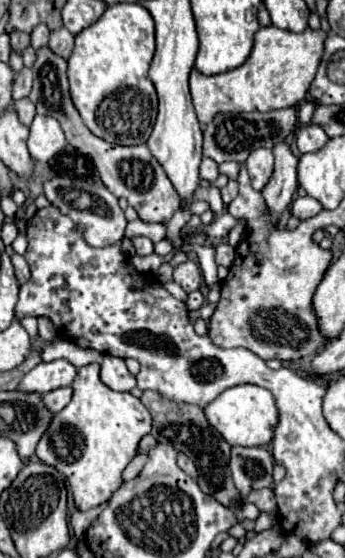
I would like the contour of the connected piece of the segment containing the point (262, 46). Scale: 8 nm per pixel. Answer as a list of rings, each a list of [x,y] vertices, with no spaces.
[[[275,25],[261,27],[255,33],[255,45],[249,59],[241,67],[209,77],[193,69],[189,75],[189,89],[199,123],[207,125],[219,111],[241,113],[295,107],[305,99],[307,89],[317,73],[327,35],[329,33],[311,27],[307,27],[303,33],[293,33]]]

